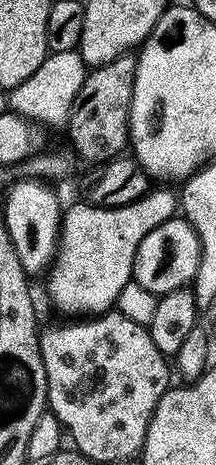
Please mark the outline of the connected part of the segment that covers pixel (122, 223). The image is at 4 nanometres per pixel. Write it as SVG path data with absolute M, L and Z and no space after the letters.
M149 192L144 198L139 199L138 202L130 202L128 206L116 206L114 208L109 206L92 206L86 201L79 200L76 206L71 206L62 211L62 227L61 233L58 237L58 249L55 251L53 261L50 263L49 270L51 275L47 278L47 294L51 297L51 302L63 314L73 314L69 316L94 316L106 314L116 305L118 297L121 296L122 289L125 288L127 282L132 281L135 273L135 253L141 244L141 240L145 240L145 236L149 236L149 232L153 232L153 228L157 228L161 224L165 224L170 218L176 217L177 214L177 198L173 194L155 194Z

